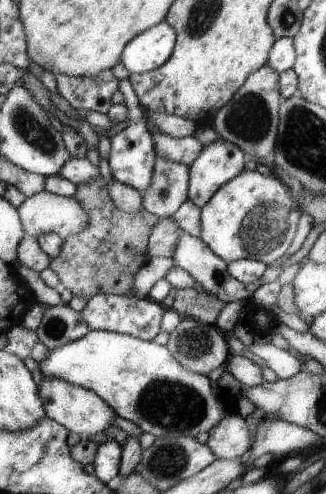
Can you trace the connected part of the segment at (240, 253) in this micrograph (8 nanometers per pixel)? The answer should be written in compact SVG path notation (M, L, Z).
M242 170L200 208L199 238L226 263L255 259L269 264L283 255L295 231L299 207L277 177Z

